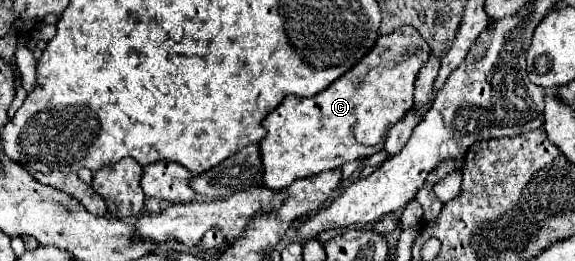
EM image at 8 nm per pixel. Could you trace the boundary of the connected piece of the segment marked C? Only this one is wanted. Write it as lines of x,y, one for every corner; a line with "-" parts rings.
404,27
392,35
382,35
372,53
324,93
314,97
288,95
262,121
266,129
266,137
258,143
264,165
262,183
270,189
284,189
296,179
338,169
344,163
380,151
388,129
414,105
416,73
428,53
430,47
416,29

